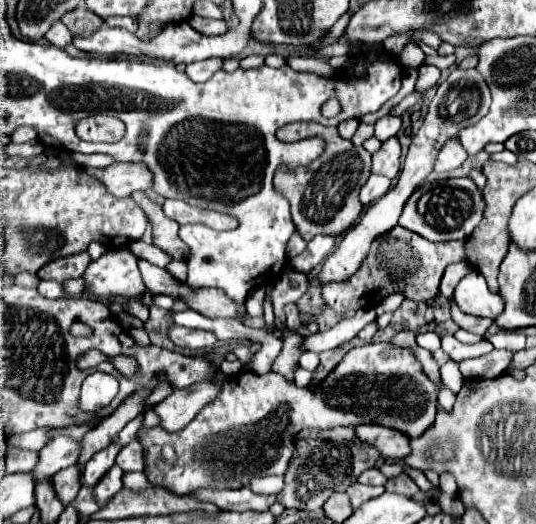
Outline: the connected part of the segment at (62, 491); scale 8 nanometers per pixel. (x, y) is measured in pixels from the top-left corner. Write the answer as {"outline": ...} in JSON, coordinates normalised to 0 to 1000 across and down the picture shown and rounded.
{"outline":[[[140,887],[110,899],[106,906],[99,906],[99,933],[103,933],[106,952],[118,964],[129,964],[144,948],[147,929],[151,929],[151,922],[147,922],[147,895]]]}

